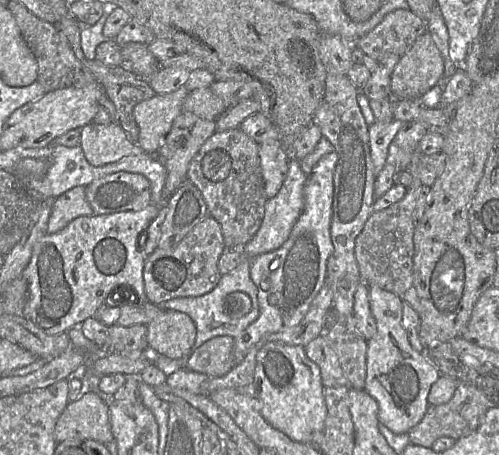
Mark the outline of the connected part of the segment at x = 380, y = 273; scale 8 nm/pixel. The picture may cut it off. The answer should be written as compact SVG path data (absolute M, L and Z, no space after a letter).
M419 150L414 153L408 166L412 181L405 196L385 209L372 212L355 241L355 258L366 285L376 285L401 298L413 286L414 208L422 186L418 176L420 155L425 154Z

